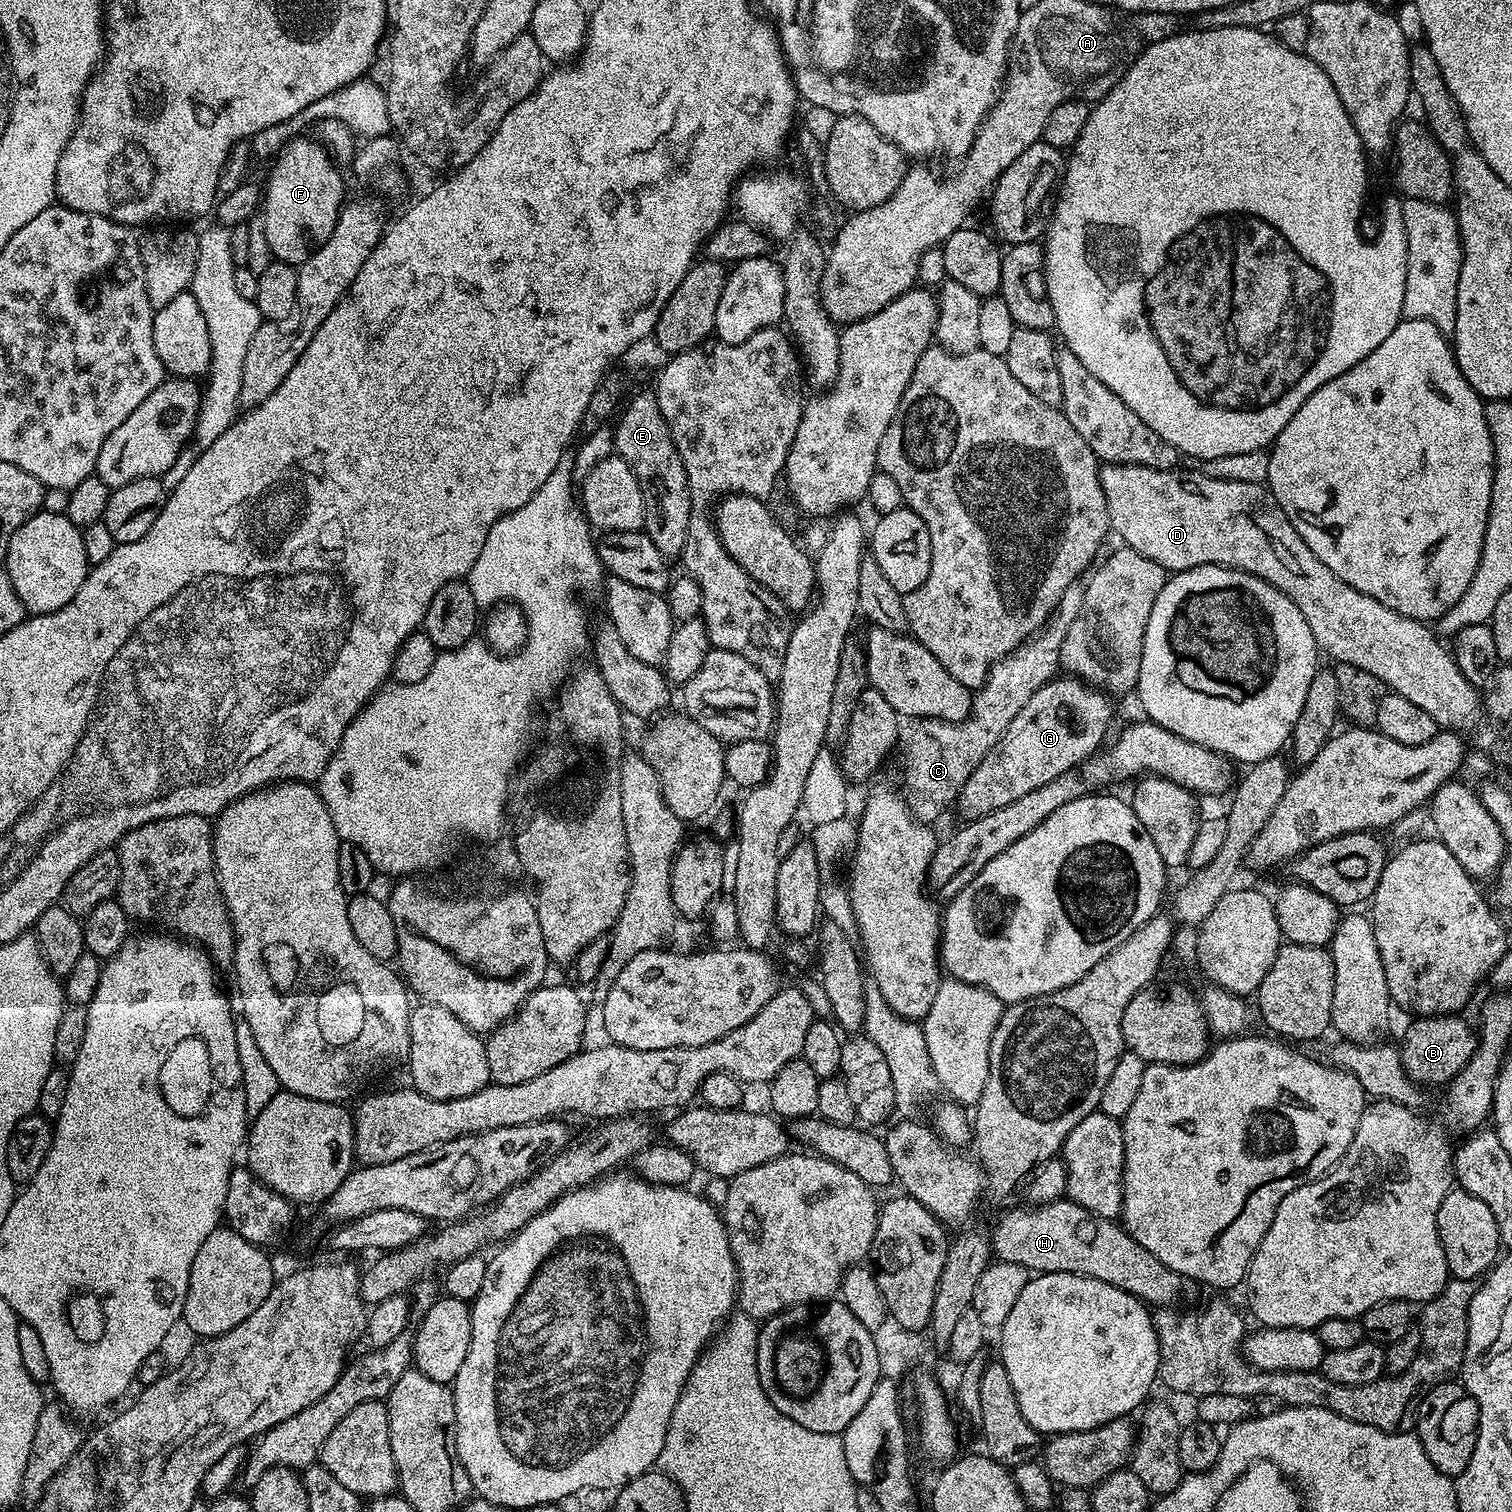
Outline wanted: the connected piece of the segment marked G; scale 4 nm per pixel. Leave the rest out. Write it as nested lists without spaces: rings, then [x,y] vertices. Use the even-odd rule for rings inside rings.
[[[1060,679],[1049,680],[1033,694],[1030,702],[1018,710],[1006,734],[998,738],[986,758],[978,762],[974,774],[966,778],[958,801],[958,808],[965,812],[965,817],[985,816],[1002,806],[1010,806],[1010,802],[1022,798],[1022,794],[1030,794],[1030,790],[1054,782],[1058,774],[1079,768],[1088,757],[1101,751],[1112,720],[1113,701],[1082,680]]]

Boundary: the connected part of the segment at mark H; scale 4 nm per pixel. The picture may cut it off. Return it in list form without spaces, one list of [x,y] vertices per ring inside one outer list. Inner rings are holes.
[[[1061,1198],[1049,1204],[1035,1206],[1012,1206],[990,1232],[992,1250],[997,1261],[1017,1263],[1026,1267],[1032,1274],[1071,1274],[1073,1276],[1089,1276],[1098,1278],[1100,1284],[1114,1286],[1117,1292],[1125,1292],[1133,1298],[1151,1306],[1153,1309],[1171,1308],[1179,1305],[1179,1300],[1192,1300],[1196,1296],[1197,1281],[1189,1276],[1180,1276],[1170,1266],[1158,1262],[1150,1250],[1138,1246],[1130,1233],[1124,1231],[1116,1220],[1107,1220],[1101,1216],[1090,1214],[1073,1200]]]

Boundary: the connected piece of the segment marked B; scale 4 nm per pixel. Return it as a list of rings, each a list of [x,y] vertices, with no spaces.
[[[1463,1015],[1451,1016],[1421,1016],[1413,1019],[1413,1024],[1404,1032],[1404,1037],[1398,1040],[1400,1061],[1406,1074],[1415,1084],[1441,1084],[1447,1086],[1454,1077],[1470,1062],[1476,1053],[1477,1033],[1463,1020]]]

